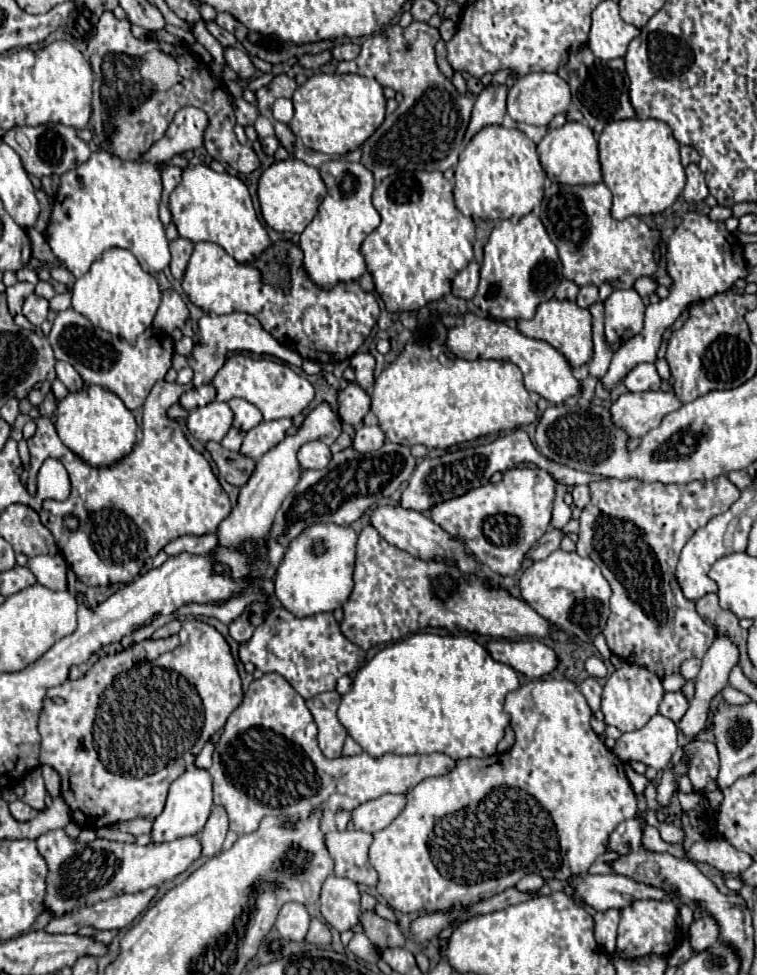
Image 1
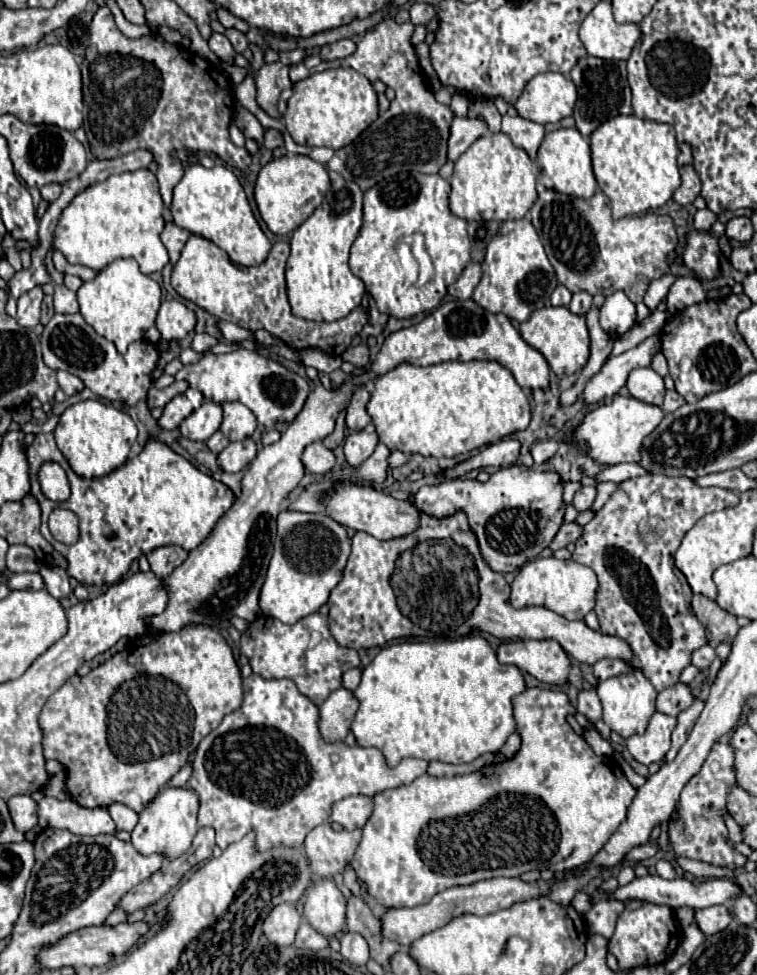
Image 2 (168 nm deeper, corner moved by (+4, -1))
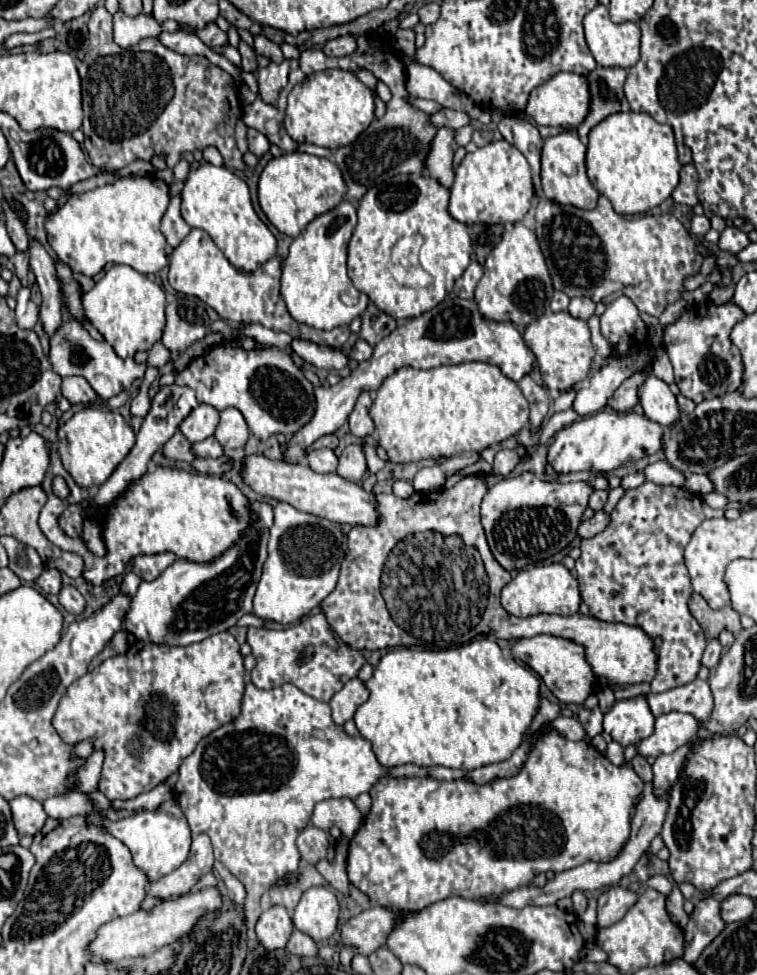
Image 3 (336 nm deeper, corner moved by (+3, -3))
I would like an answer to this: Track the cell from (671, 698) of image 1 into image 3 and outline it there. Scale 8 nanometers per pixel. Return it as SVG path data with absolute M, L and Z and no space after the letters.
M694 679L692 683L670 689L666 693L648 693L646 699L654 717L670 711L682 711L682 713L692 713L696 719L706 723L710 711L714 709L714 699L708 681L702 679Z

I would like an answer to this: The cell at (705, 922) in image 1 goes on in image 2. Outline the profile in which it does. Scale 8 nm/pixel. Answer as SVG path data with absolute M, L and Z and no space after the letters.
M713 905L713 907L705 907L705 909L697 909L695 923L701 929L701 933L709 937L713 933L719 933L721 929L725 929L731 923L731 913L729 913L727 905Z

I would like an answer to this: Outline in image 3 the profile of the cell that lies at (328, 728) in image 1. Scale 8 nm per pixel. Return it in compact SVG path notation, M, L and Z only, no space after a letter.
M358 677L350 679L332 699L330 699L330 707L332 707L332 719L336 725L344 725L348 719L354 717L358 705L362 705L368 699L368 691L364 681L360 681Z

